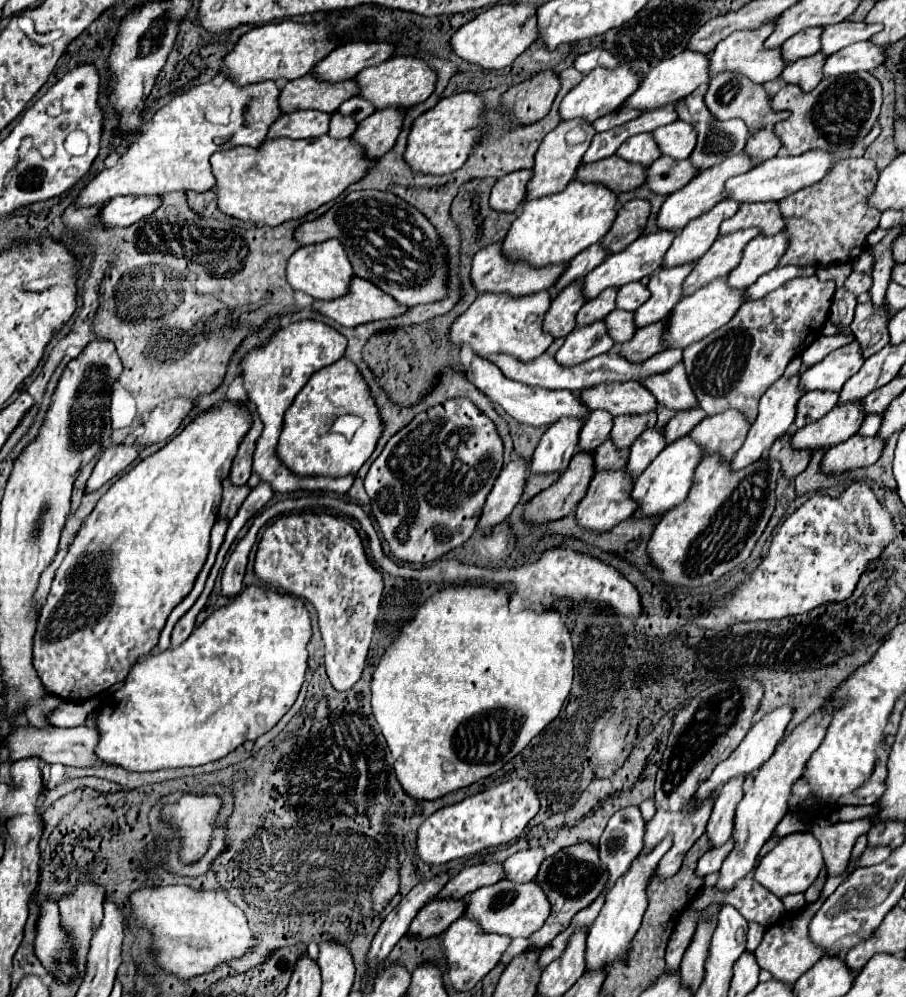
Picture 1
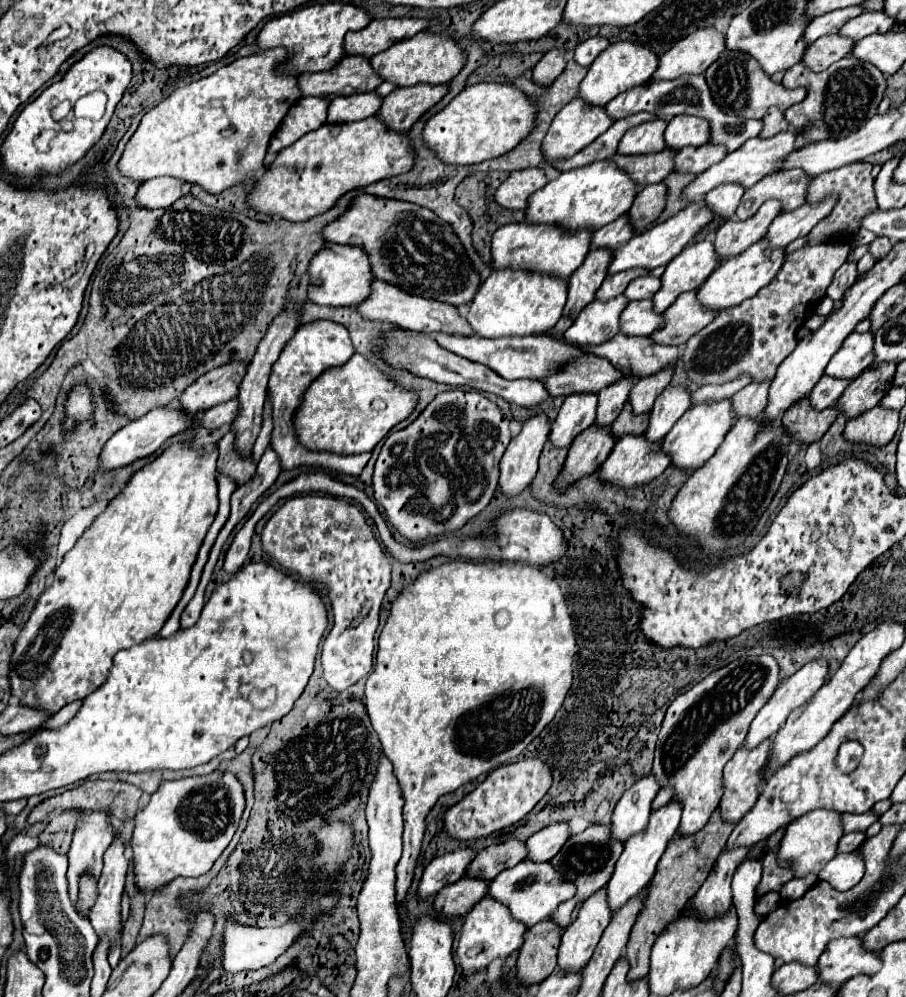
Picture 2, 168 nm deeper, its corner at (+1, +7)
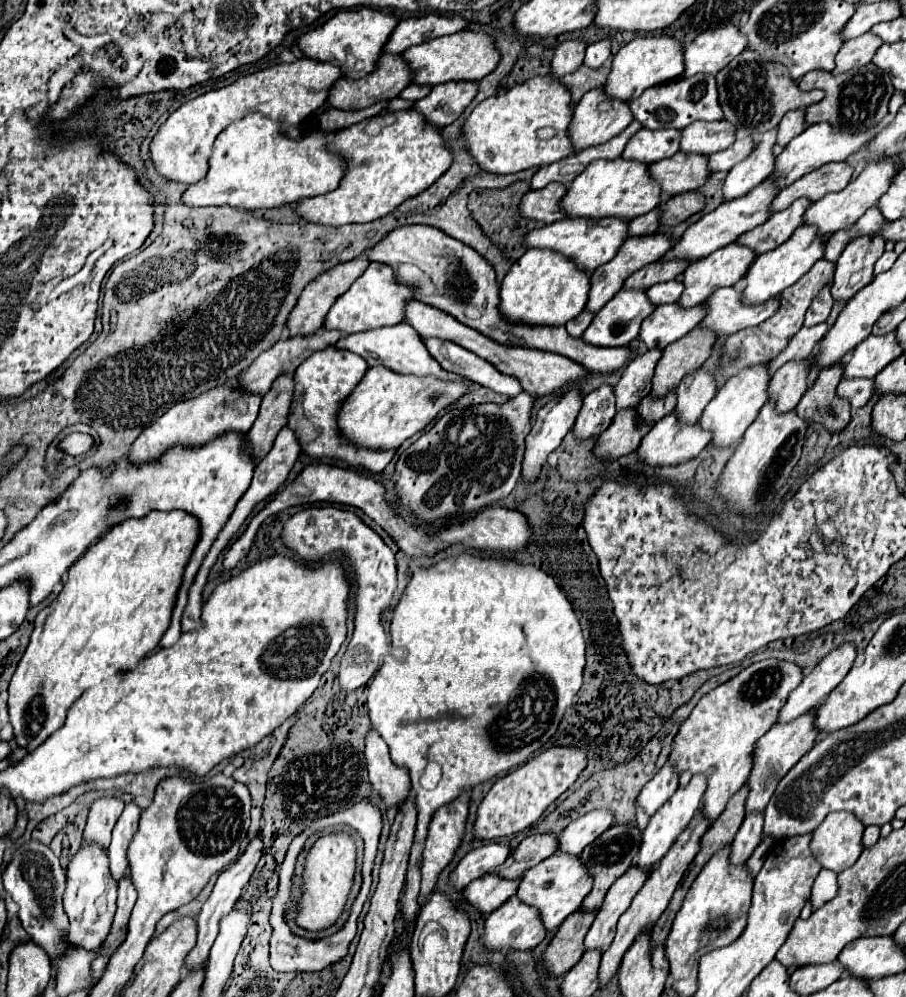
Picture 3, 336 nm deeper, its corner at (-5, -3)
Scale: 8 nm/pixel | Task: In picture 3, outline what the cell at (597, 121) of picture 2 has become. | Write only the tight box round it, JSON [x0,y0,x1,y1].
[569,87,633,151]

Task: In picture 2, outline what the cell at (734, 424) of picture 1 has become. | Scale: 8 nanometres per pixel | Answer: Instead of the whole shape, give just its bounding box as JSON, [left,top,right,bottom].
[731,383,769,421]

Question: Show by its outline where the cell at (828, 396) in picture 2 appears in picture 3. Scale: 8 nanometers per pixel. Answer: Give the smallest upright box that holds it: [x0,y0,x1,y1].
[837,379,875,411]

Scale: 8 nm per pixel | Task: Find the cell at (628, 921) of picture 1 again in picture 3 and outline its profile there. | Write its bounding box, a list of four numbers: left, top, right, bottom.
[637,775,707,867]

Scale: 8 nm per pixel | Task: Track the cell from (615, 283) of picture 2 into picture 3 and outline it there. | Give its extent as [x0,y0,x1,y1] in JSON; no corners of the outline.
[623,259,689,289]

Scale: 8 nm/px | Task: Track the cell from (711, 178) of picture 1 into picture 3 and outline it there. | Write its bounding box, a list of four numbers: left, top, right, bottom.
[775,123,873,189]

